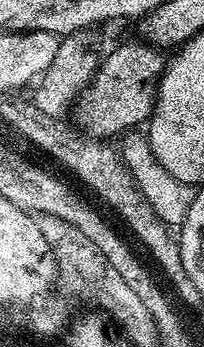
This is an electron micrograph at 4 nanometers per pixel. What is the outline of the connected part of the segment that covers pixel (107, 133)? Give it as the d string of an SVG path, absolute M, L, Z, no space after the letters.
M139 40L116 46L99 63L92 82L75 101L75 125L87 137L112 140L125 131L143 127L152 116L156 103L156 85L164 74L166 58L157 47Z

